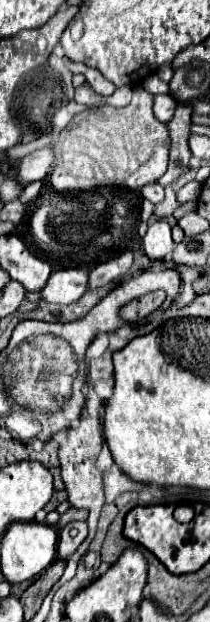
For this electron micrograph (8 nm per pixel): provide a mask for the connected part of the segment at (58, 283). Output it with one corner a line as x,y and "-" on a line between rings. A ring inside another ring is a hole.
64,268
56,270
50,276
48,286
44,286
40,296
50,304
66,306
78,302
86,294
86,290
88,290
88,272
80,268

